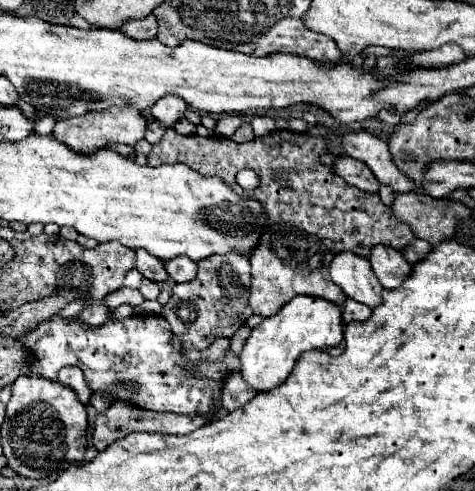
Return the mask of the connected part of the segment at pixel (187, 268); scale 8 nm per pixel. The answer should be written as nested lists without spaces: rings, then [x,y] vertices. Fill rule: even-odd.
[[[178,255],[178,257],[174,257],[172,261],[166,263],[166,271],[168,271],[172,281],[184,283],[184,281],[190,281],[196,275],[196,261],[188,259],[186,255]]]

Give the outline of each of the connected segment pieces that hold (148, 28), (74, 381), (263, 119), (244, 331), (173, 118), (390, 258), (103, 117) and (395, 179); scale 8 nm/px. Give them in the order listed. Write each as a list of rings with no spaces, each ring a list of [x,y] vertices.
[[[148,15],[144,19],[128,19],[126,23],[122,23],[120,31],[132,39],[154,39],[156,27],[156,17]]]
[[[68,365],[68,367],[60,369],[58,371],[58,381],[64,383],[64,385],[68,385],[68,387],[72,387],[82,403],[88,403],[88,399],[90,399],[92,393],[88,391],[88,385],[84,383],[84,375],[82,375],[82,371],[78,367]]]
[[[256,116],[251,121],[255,137],[260,137],[276,130],[275,122],[268,116]]]
[[[242,325],[242,327],[232,335],[232,339],[230,339],[230,349],[240,353],[242,347],[244,347],[244,343],[246,343],[246,339],[248,339],[248,335],[250,335],[250,327],[248,327],[248,325]]]
[[[166,95],[162,97],[152,109],[150,115],[154,119],[158,119],[164,127],[172,127],[178,119],[184,117],[184,111],[188,109],[188,105],[184,103],[184,99],[176,97],[176,95]]]
[[[374,245],[368,259],[370,259],[372,271],[376,273],[378,281],[386,289],[396,289],[412,269],[412,265],[404,259],[400,251],[384,245]]]
[[[124,105],[124,107],[108,107],[104,111],[88,111],[80,117],[70,117],[70,119],[58,119],[54,125],[52,135],[60,141],[64,141],[68,147],[72,147],[74,151],[80,153],[92,153],[100,147],[106,147],[106,143],[114,141],[114,143],[126,143],[126,145],[134,145],[136,141],[144,139],[146,133],[146,125],[148,119],[142,111],[138,111],[136,107]]]
[[[346,131],[340,135],[340,139],[342,139],[342,147],[344,147],[346,155],[364,161],[372,169],[376,179],[380,183],[390,185],[394,189],[394,193],[414,191],[412,179],[408,179],[404,173],[400,173],[396,169],[396,165],[392,163],[386,141],[382,141],[380,137],[376,137],[368,131]]]

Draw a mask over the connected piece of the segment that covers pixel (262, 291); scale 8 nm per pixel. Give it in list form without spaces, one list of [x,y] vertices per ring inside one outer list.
[[[284,225],[264,227],[258,245],[250,253],[252,265],[252,281],[250,281],[250,307],[256,315],[270,317],[280,311],[282,303],[288,303],[294,295],[316,295],[330,299],[338,305],[344,303],[346,295],[328,279],[328,263],[332,261],[332,253],[316,239],[316,235],[306,233],[302,229],[288,229]]]

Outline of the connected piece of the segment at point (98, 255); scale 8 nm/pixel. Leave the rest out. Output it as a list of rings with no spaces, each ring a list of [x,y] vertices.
[[[100,243],[91,249],[91,268],[94,282],[88,291],[89,305],[78,316],[88,325],[100,325],[108,317],[108,307],[102,305],[102,297],[120,289],[124,275],[134,269],[134,251],[118,243]]]

